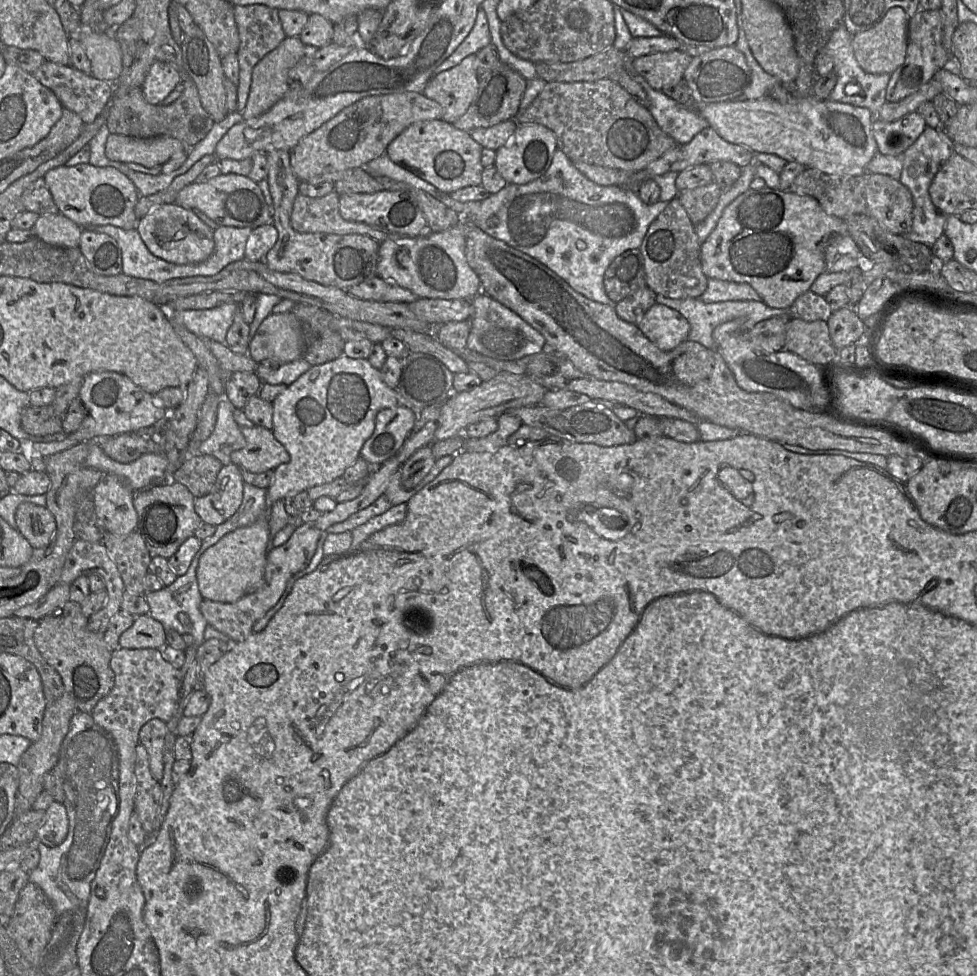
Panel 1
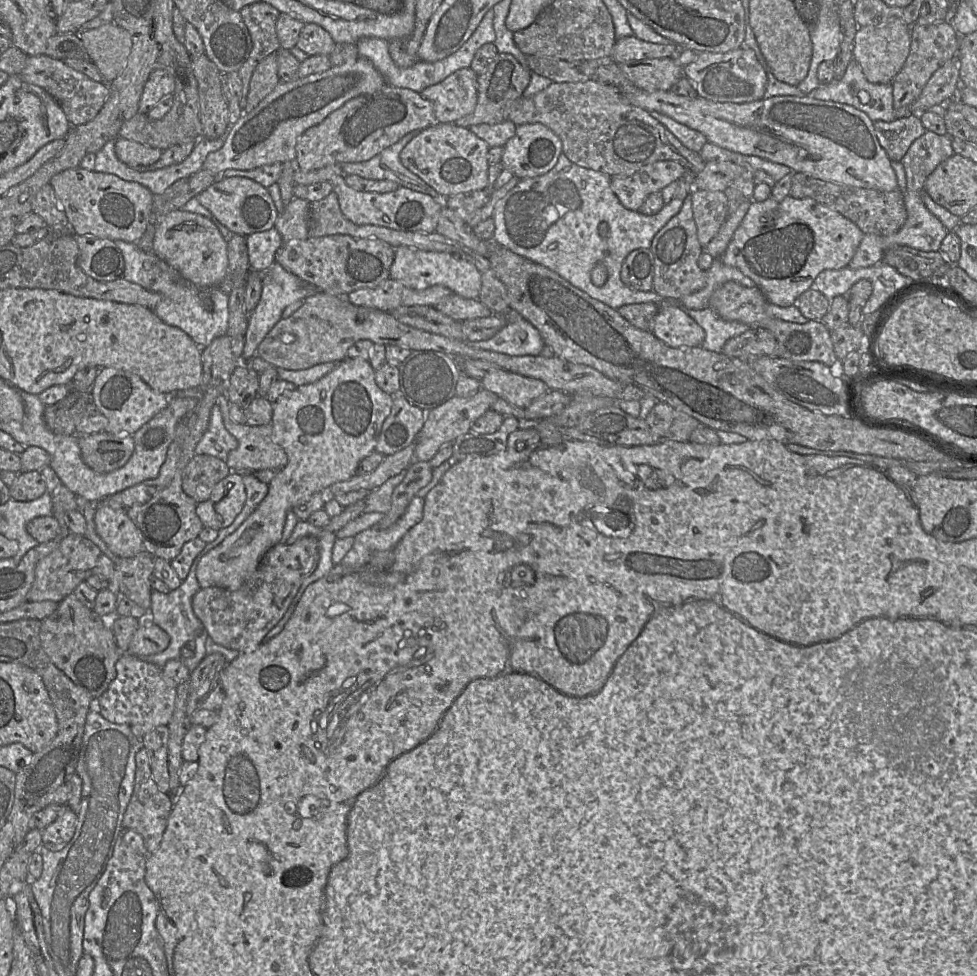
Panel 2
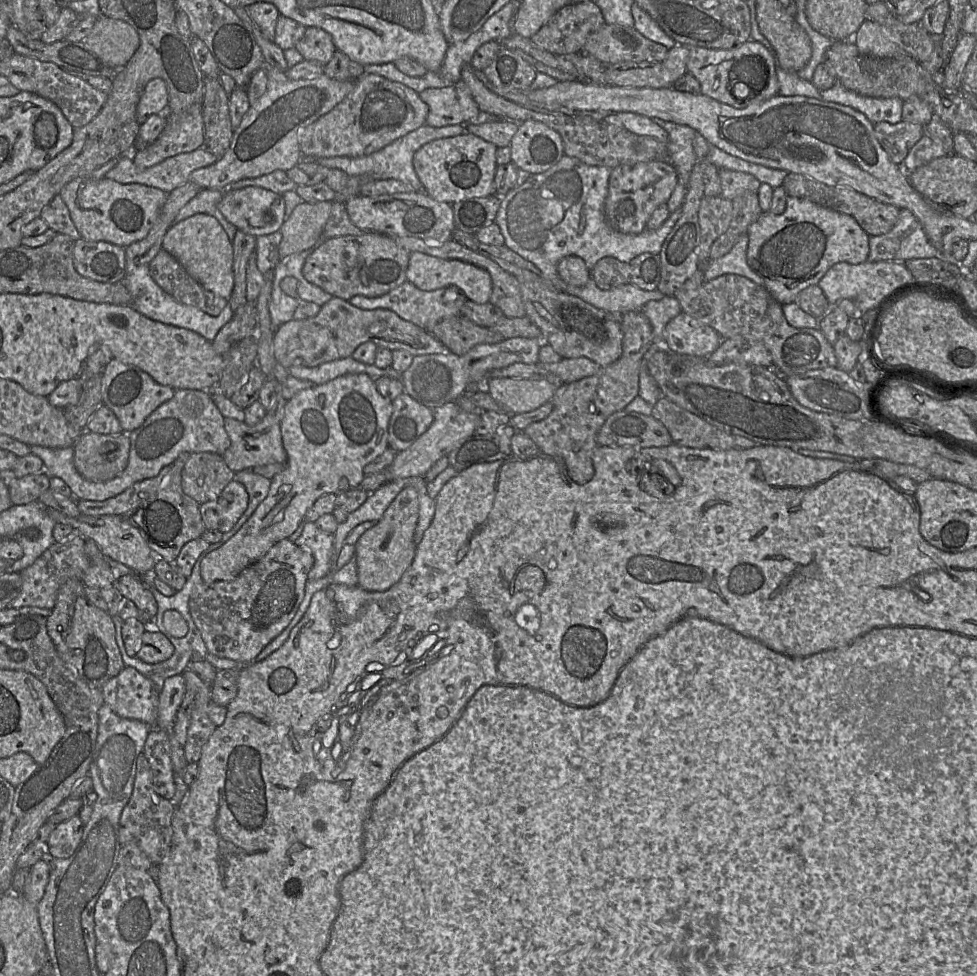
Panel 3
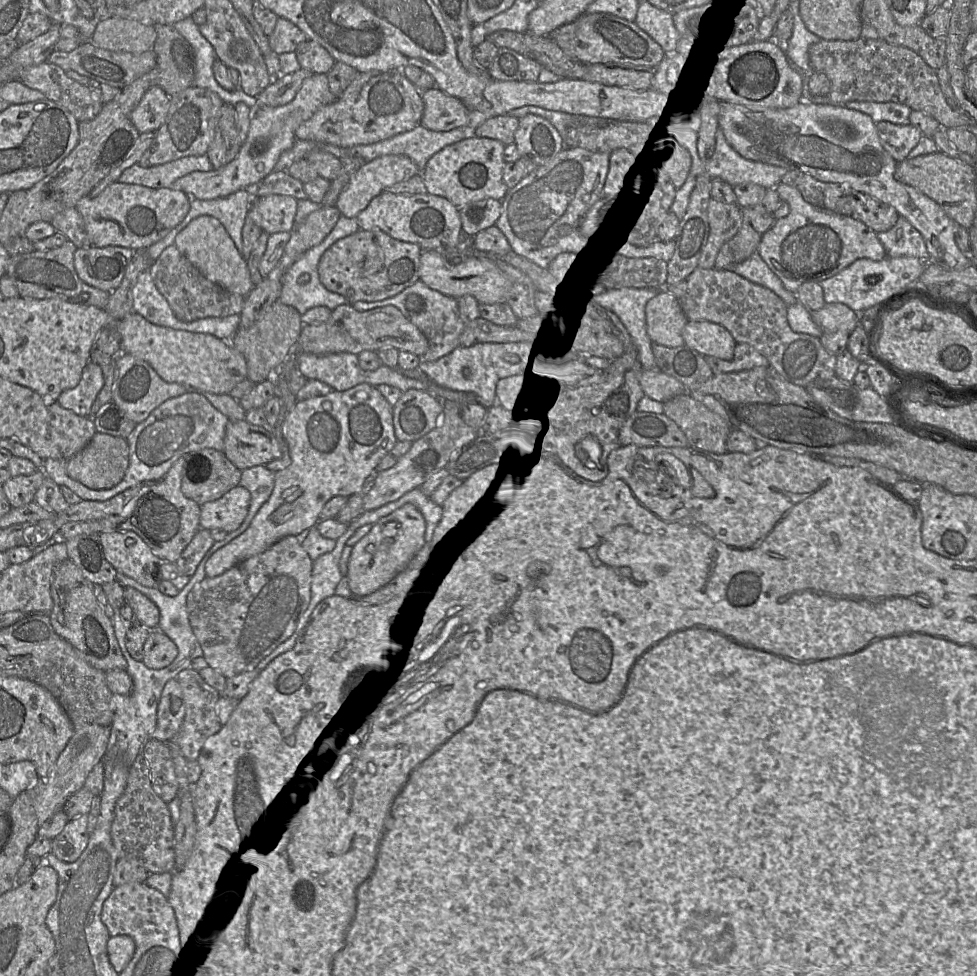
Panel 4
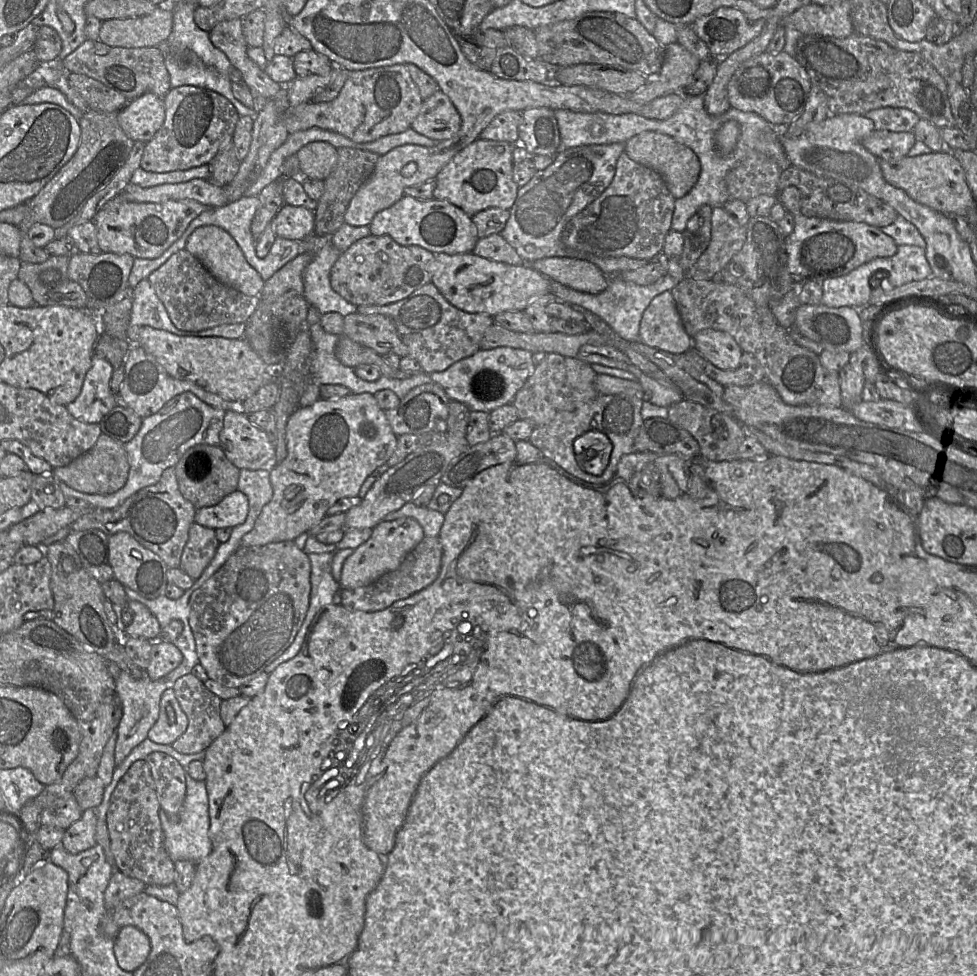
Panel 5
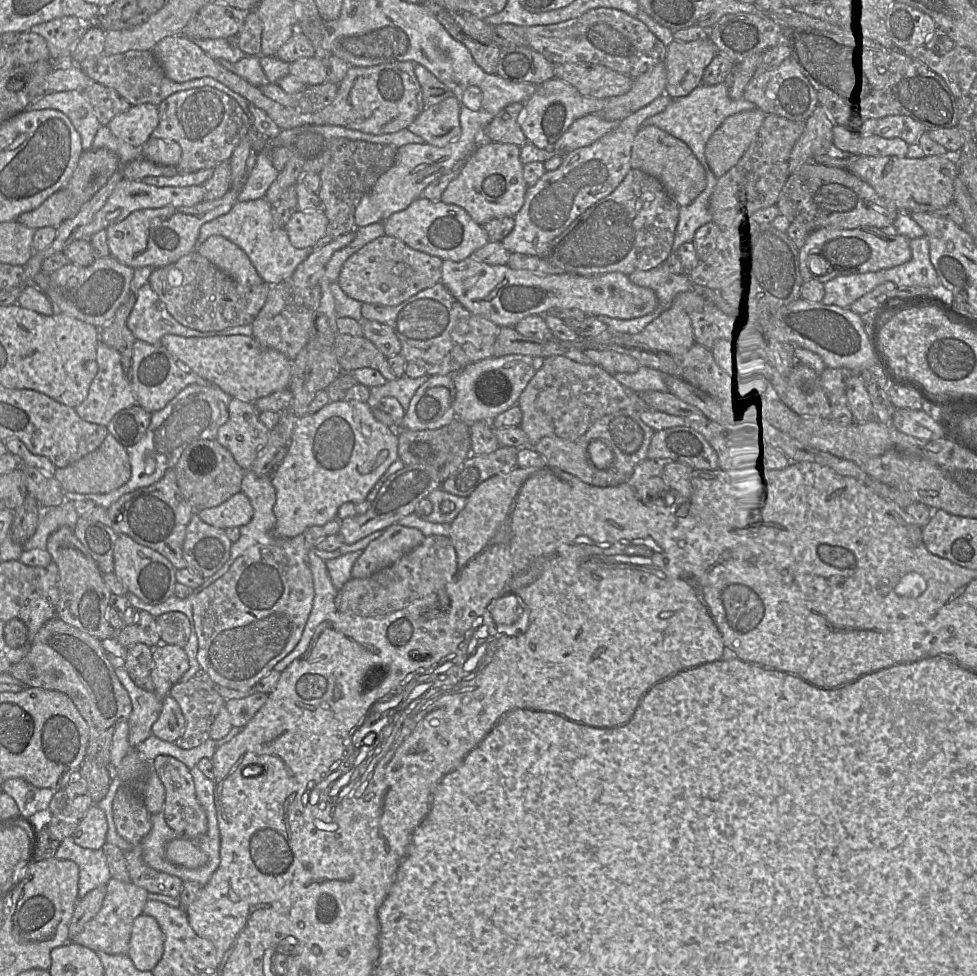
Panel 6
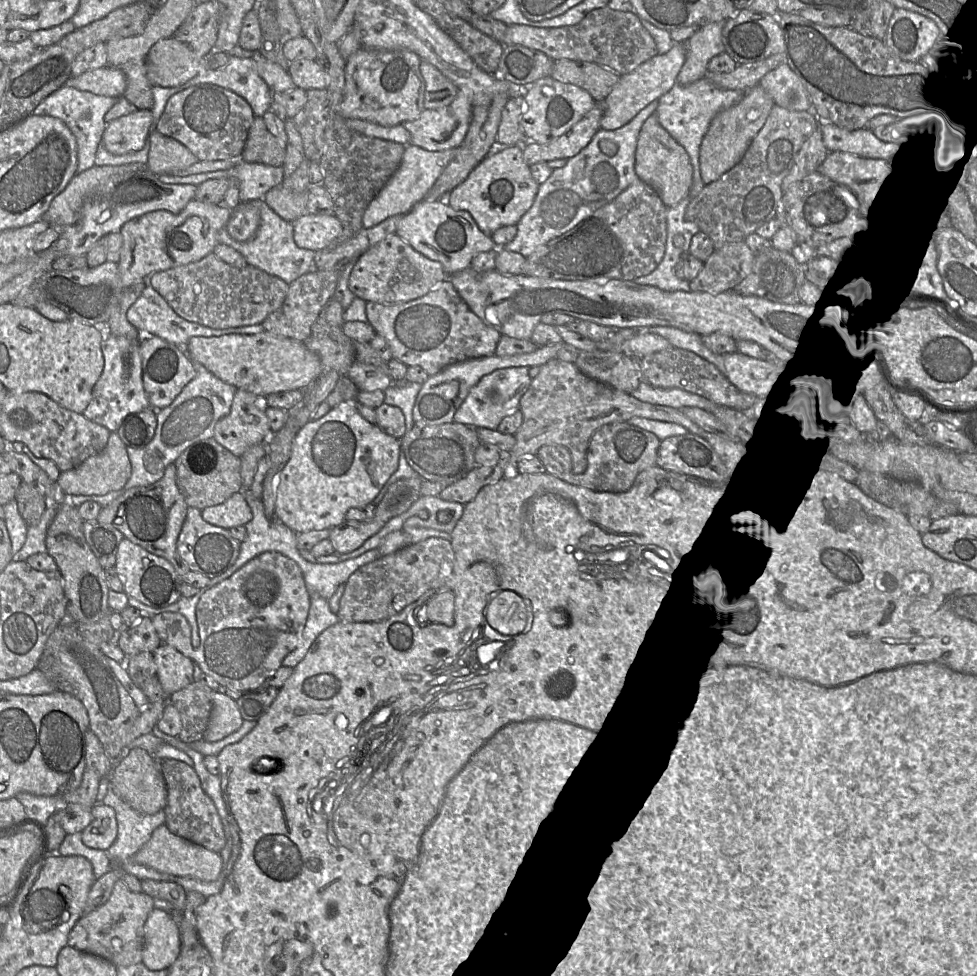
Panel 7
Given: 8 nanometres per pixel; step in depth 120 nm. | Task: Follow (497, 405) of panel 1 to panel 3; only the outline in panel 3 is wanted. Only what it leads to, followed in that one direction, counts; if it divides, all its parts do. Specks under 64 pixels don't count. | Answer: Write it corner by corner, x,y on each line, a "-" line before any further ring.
449,402
433,410
434,420
409,448
397,452
393,463
389,466
389,481
425,476
430,468
442,457
448,456
459,441
476,433
480,415
464,411
456,402

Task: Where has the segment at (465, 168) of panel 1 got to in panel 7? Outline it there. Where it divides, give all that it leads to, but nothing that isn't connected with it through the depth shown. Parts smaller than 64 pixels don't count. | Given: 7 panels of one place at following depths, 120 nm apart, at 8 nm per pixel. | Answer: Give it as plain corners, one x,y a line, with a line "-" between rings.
521,145
496,146
462,181
445,201
455,210
468,211
479,228
489,236
500,227
516,225
532,206
539,183
532,177
530,165
523,159

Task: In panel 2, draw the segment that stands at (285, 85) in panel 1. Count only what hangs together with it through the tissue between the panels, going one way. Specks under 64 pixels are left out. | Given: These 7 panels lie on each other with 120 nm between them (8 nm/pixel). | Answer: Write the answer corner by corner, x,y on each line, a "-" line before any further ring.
277,51
264,58
255,68
243,113
251,112
280,82

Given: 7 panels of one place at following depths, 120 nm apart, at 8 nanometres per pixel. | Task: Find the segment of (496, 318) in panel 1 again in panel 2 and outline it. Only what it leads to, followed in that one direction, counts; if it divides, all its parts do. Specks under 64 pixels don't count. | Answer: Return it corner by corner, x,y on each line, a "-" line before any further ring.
510,309
504,316
505,326
492,338
470,342
470,345
510,356
538,356
545,343
539,331
517,311

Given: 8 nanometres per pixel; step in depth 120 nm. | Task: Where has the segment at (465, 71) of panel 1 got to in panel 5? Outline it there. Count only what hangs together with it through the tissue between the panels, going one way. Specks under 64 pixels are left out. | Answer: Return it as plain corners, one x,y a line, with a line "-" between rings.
442,91
423,100
410,128
437,142
448,140
461,128
461,116
454,103

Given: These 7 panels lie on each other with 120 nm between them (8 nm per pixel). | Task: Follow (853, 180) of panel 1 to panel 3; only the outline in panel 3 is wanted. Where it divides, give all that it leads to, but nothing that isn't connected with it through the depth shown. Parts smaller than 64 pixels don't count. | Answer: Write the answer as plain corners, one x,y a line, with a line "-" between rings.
788,173
782,187
788,196
807,199
853,217
869,236
880,236
890,232
896,226
900,216
900,209
893,205
881,203
849,188
825,185
802,174

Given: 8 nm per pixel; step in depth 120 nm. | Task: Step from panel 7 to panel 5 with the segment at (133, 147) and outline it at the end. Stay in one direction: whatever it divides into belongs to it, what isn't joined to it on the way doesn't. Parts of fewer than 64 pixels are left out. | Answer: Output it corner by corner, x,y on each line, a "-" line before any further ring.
146,93
117,113
117,121
124,133
134,142
147,143
161,129
165,120
164,99

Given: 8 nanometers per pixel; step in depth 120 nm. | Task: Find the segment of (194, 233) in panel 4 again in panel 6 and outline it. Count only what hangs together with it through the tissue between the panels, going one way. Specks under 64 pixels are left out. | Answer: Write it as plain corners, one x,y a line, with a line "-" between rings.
210,236
197,246
197,251
243,286
264,282
245,251
223,236

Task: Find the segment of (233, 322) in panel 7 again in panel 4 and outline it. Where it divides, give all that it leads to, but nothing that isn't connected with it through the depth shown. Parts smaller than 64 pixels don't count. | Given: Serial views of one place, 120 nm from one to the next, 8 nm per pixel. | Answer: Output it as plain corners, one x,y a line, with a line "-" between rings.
175,245
165,248
160,256
152,262
150,275
159,292
166,298
175,316
183,322
216,317
223,318
240,315
245,297
234,294
222,286
208,280

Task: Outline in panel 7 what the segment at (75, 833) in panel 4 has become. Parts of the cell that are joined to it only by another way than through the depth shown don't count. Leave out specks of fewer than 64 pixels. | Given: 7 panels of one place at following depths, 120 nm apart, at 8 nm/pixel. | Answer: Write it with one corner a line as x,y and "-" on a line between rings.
97,802
91,808
92,821
81,832
84,845
107,851
117,838
118,825
112,807

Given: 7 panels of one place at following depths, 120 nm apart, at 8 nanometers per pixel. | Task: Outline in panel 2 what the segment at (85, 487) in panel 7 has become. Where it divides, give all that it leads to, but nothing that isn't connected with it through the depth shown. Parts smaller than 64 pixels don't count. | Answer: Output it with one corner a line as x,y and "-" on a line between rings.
101,432
78,436
83,462
98,473
109,473
123,467
135,449
131,434

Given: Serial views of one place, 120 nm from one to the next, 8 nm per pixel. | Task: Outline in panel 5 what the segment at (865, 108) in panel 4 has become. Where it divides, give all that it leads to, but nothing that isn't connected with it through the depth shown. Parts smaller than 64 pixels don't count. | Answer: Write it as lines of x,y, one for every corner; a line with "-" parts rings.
880,108
871,110
864,117
874,123
876,130
888,130
892,132
912,132
920,118
906,108

